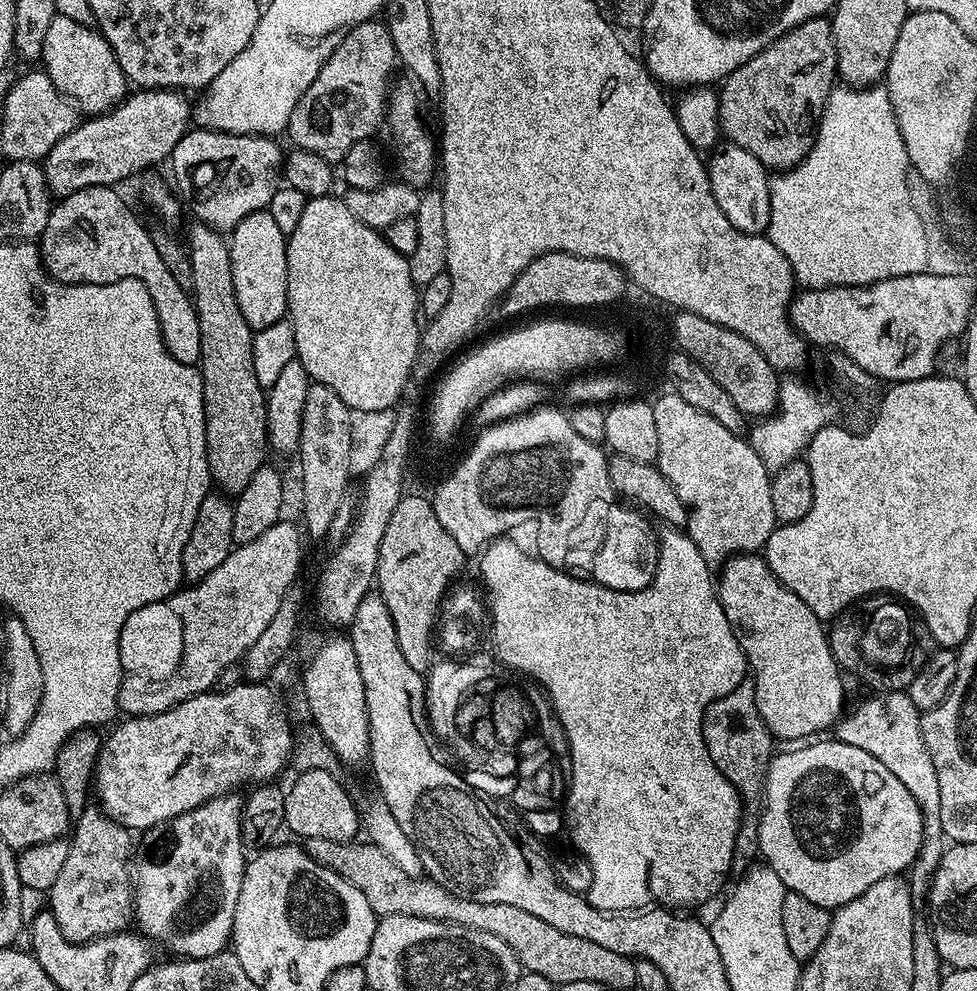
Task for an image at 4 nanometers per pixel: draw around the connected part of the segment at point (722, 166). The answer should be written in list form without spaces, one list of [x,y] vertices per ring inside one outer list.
[[[725,143],[709,156],[712,157],[707,157],[706,167],[710,190],[714,194],[714,202],[718,202],[718,210],[722,210],[726,218],[730,218],[730,226],[753,234],[767,233],[770,222],[769,169],[758,162],[758,158],[750,154],[750,150],[742,150],[742,146],[737,144]]]

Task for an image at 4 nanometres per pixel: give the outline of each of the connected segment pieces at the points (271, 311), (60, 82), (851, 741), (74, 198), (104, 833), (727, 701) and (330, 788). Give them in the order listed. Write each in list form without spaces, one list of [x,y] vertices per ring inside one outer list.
[[[267,209],[247,215],[232,230],[229,254],[235,297],[247,324],[257,332],[283,321],[288,310],[287,235],[275,224]]]
[[[56,15],[54,22],[50,22],[50,31],[44,43],[42,68],[56,89],[84,114],[111,112],[130,88],[130,81],[104,35],[95,27],[79,24],[65,16]]]
[[[907,691],[885,692],[872,694],[869,700],[864,700],[856,709],[849,711],[840,717],[834,728],[835,739],[843,744],[858,746],[860,752],[870,754],[910,790],[914,802],[922,810],[924,819],[924,845],[919,854],[920,868],[932,868],[932,864],[938,864],[940,856],[946,847],[944,831],[942,830],[942,814],[940,813],[940,796],[938,787],[938,774],[934,770],[934,762],[930,758],[930,750],[926,750],[926,742],[922,738],[922,726],[920,725],[921,713],[910,702]]]
[[[94,186],[78,190],[53,203],[46,230],[38,237],[40,258],[44,262],[44,268],[53,280],[61,280],[64,284],[113,284],[119,280],[141,280],[146,290],[150,290],[150,298],[154,302],[166,350],[178,362],[199,365],[200,331],[193,297],[180,291],[177,280],[170,274],[169,267],[162,262],[154,248],[151,231],[148,228],[144,229],[143,222],[124,205],[123,198],[116,192],[119,191],[112,186]]]
[[[88,806],[84,813],[74,820],[74,831],[71,836],[67,841],[69,853],[66,864],[59,871],[52,888],[46,892],[46,908],[54,914],[54,922],[58,922],[58,930],[62,930],[64,937],[75,944],[88,944],[103,936],[123,932],[133,923],[134,876],[130,871],[134,864],[133,833],[123,828],[114,818],[107,816],[99,807]]]
[[[745,678],[738,682],[738,686],[734,686],[734,690],[730,690],[730,694],[722,694],[722,698],[710,702],[704,711],[702,730],[710,758],[714,758],[714,766],[722,770],[722,774],[740,795],[742,811],[738,838],[734,838],[731,871],[733,877],[739,878],[757,863],[760,856],[758,826],[760,813],[764,810],[764,779],[768,773],[768,763],[774,755],[774,737],[762,714],[758,714],[755,679]]]
[[[311,768],[297,775],[292,785],[287,785],[286,814],[284,828],[296,836],[304,836],[305,841],[326,838],[329,842],[353,842],[362,832],[362,812],[356,809],[350,793],[335,776],[335,771],[327,768]]]

